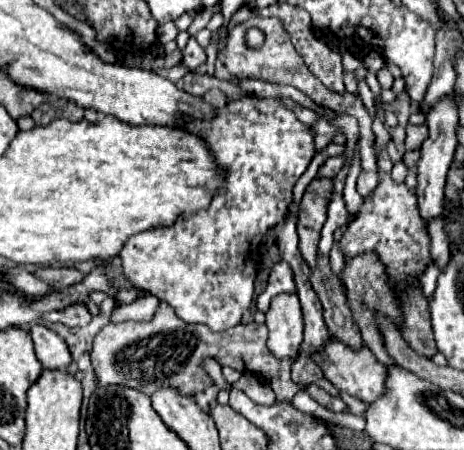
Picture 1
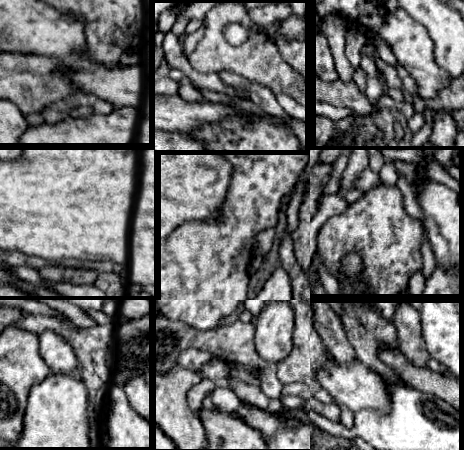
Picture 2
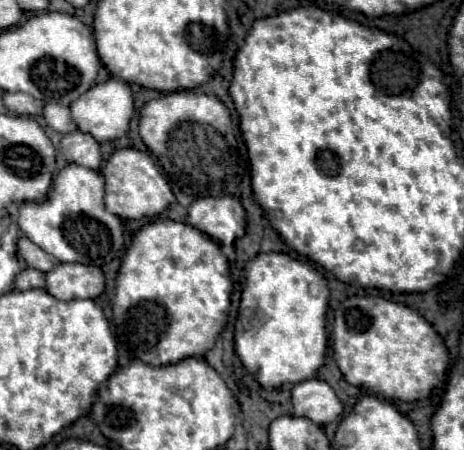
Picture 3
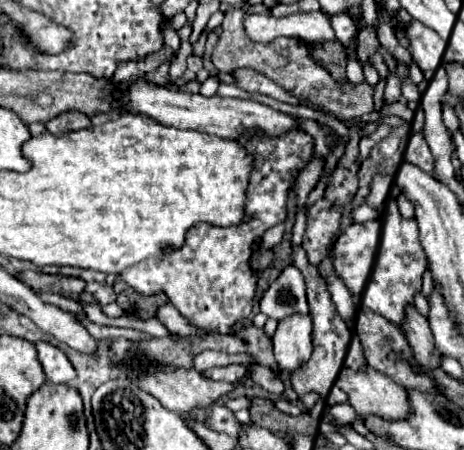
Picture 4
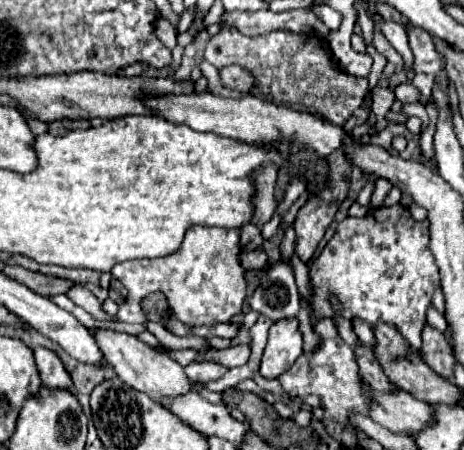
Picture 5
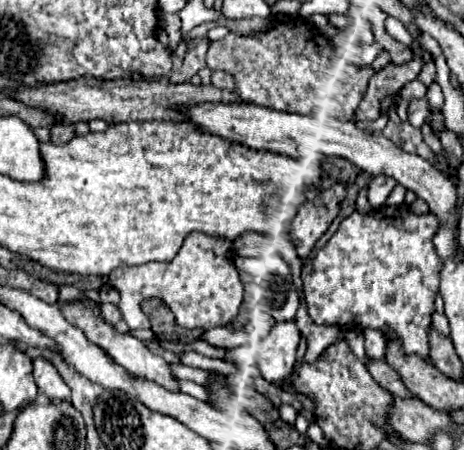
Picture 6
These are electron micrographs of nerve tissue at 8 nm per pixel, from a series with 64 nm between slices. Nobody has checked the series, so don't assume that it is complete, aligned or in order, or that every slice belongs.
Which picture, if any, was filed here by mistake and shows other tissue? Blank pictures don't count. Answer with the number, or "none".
3

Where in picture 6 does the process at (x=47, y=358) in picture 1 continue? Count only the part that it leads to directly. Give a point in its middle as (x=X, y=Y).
(x=49, y=383)

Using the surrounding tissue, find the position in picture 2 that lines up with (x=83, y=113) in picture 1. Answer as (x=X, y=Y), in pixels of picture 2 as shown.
(x=91, y=106)

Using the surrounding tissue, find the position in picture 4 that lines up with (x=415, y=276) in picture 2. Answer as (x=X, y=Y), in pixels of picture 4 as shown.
(x=416, y=279)

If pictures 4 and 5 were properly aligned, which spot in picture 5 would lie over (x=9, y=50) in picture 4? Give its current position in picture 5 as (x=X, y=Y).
(x=7, y=49)

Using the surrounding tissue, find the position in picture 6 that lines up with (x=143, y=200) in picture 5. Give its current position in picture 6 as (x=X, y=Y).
(x=141, y=205)

